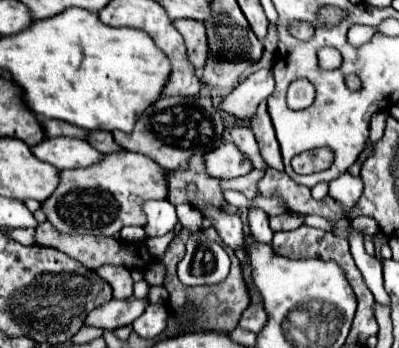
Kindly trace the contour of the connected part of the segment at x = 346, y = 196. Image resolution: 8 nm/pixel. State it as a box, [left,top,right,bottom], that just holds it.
[330,171,362,213]

